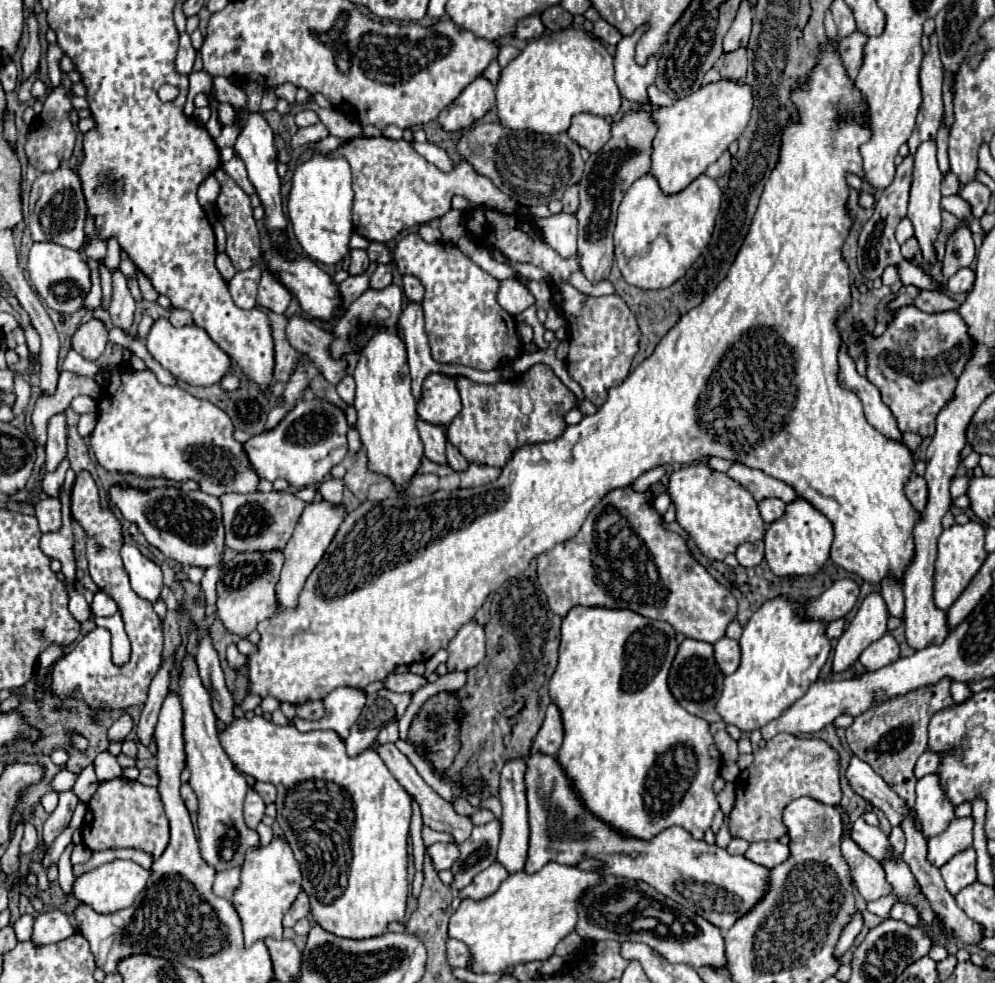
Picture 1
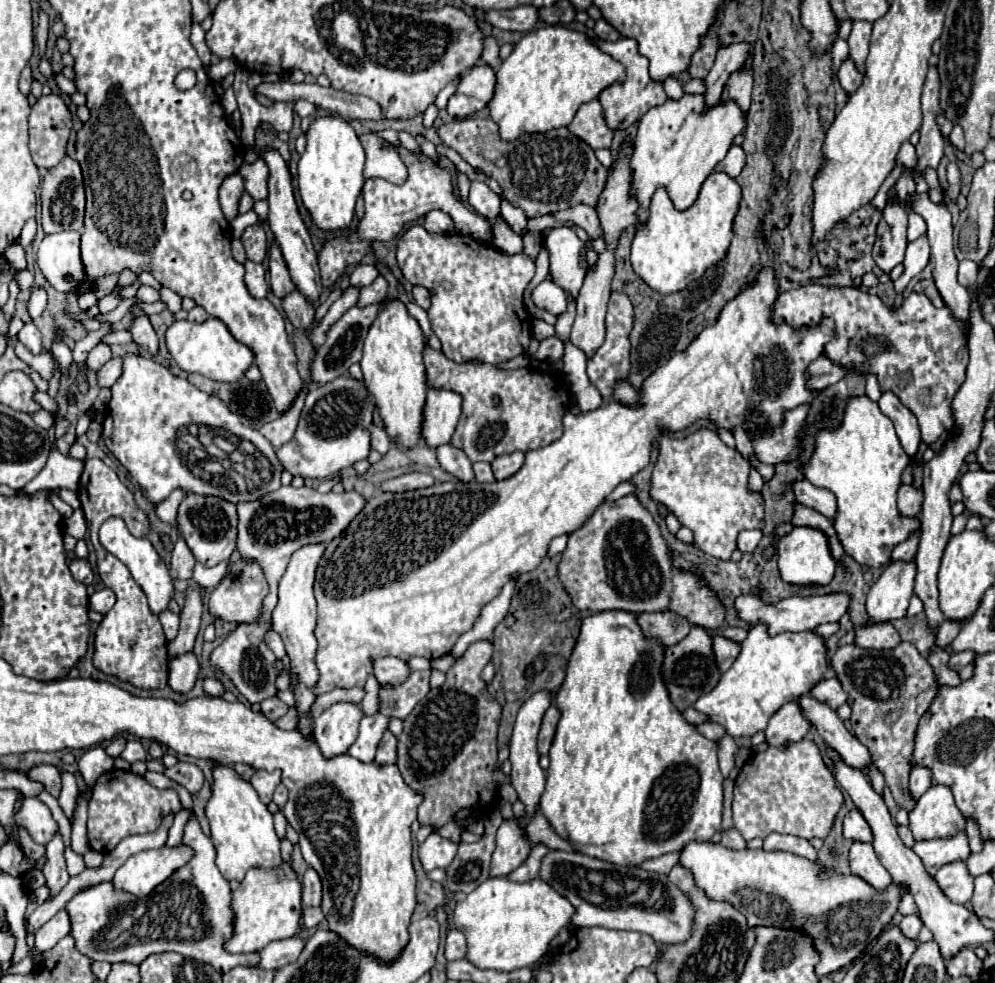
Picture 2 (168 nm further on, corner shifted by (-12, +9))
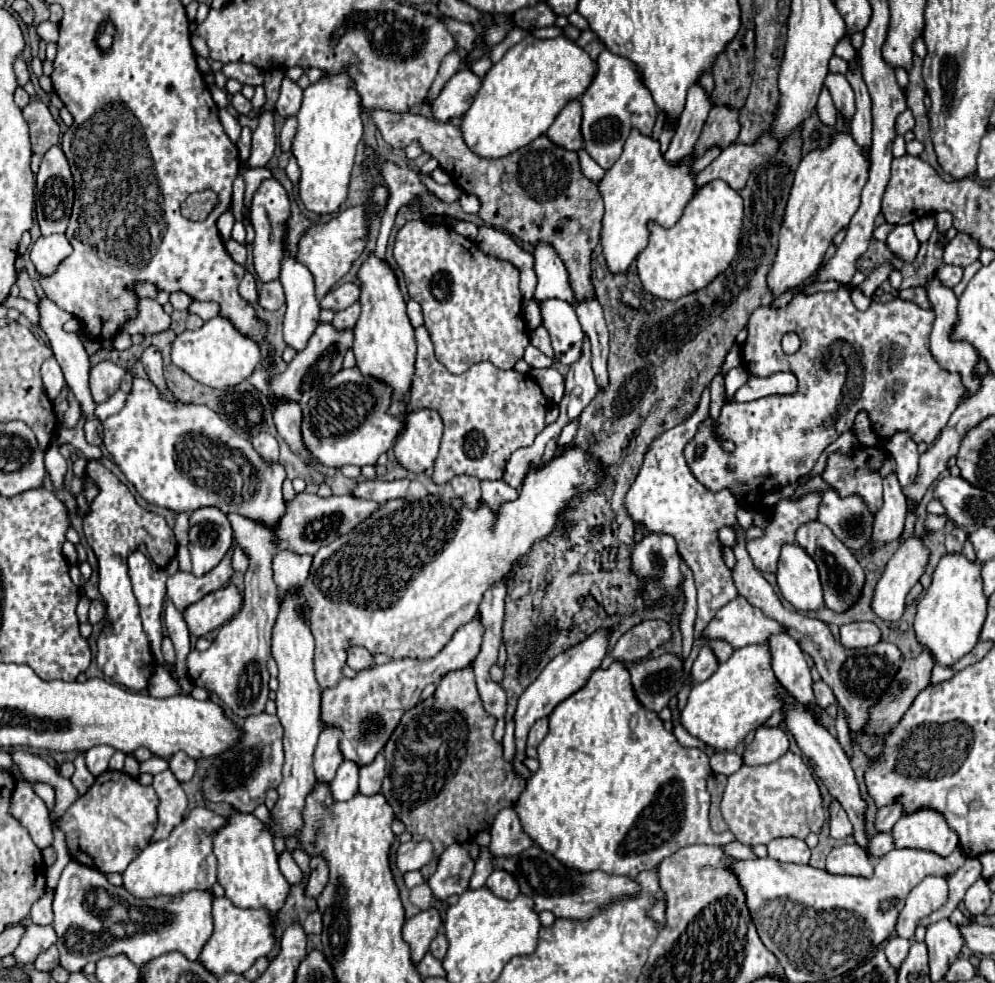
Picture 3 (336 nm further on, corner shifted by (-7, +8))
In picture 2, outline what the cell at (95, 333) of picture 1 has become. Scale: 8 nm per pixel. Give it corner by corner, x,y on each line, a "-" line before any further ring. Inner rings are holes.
98,342
98,344
90,350
86,364
88,364
88,368
92,368
92,370
96,372
96,368
100,368
100,364
104,364
104,362
108,362
108,360
110,360
110,346
104,344
104,342

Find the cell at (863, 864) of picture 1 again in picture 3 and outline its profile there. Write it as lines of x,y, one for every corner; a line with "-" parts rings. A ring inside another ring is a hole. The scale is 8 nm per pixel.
839,845
827,855
825,871
833,875
859,875
859,877
871,877
873,875
873,863
869,861
867,853
859,845

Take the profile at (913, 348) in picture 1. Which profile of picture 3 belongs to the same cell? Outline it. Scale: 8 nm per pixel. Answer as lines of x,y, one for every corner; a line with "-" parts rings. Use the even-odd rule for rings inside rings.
845,289
815,293
809,297
797,295
783,309
759,307
753,311
747,323
749,335
741,345
743,367
747,369
747,373
755,377
769,377
779,371
789,371
799,381
797,391
791,395
769,395
749,403
723,405
719,419
713,421
711,417
707,417
699,425
697,435
685,445
683,453
695,479
701,485
705,485
709,491
717,493
721,489
729,489
741,507
749,507
749,509
761,507
767,513
769,525
765,527
765,535
747,541
747,551
759,571
777,573
781,547
795,543
795,531
803,523
817,521
817,509
821,503
821,493
813,491
801,497
781,499
773,507
763,507
759,505
763,495
779,493
785,485
797,481
801,475
807,475
827,445
837,441
843,433
853,431
855,417
861,411
867,411
873,431
883,441
891,439
895,431
905,431
911,435
915,443
925,441
929,445
947,425
951,413
961,403
959,393
963,393
963,385
959,385
959,377
955,377
955,373
943,373
943,369
939,369
937,361
929,351
929,333
933,319
935,315
931,311
919,309
919,305
911,301
903,301
899,297
889,303
873,301
867,311
859,311
855,309
849,291
-
785,333
797,333
797,337
801,339
801,347
793,355
785,355
781,349
781,339
-
729,439
735,443
735,451
731,453
727,453
721,447
723,441
-
701,443
707,445
707,451
701,459
695,459
695,447

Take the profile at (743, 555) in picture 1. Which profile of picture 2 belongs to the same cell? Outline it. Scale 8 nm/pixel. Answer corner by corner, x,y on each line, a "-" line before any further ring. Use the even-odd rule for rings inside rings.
744,530
740,536
738,536
738,550
744,552
744,554
750,554
758,548
762,540
762,532
760,530

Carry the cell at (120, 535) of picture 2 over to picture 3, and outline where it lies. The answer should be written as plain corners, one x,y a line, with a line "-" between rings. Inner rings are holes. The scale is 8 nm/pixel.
135,551
129,555
129,577
133,581
133,593
141,607
143,629
149,637
153,657
157,665
163,665
161,613
163,613
163,601
165,601
167,573
155,567
143,553

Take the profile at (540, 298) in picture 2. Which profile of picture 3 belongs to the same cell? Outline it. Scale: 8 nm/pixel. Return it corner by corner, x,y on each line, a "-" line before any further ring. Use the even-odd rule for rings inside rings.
543,301
539,307
543,313
543,325
551,337
555,359
565,367
573,365
583,353
585,339
575,309
567,301

